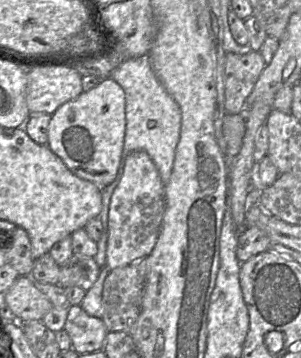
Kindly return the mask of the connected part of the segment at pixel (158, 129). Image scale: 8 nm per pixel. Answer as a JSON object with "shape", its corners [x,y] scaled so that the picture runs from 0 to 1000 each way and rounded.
{"shape":[[[492,154],[399,170],[365,201],[362,218],[385,226],[415,260],[419,360],[402,444],[442,422],[478,422],[512,453],[538,511],[565,503],[585,411],[601,360],[601,310],[581,279],[518,215]]]}

